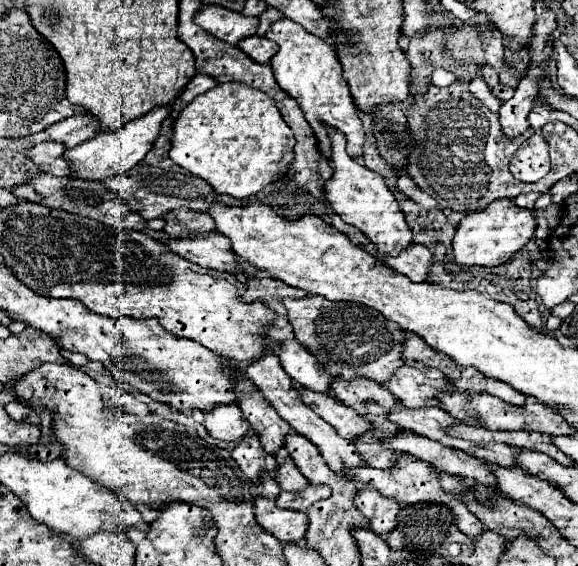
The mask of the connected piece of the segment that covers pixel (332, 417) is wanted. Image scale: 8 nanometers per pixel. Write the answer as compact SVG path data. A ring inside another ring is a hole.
M302 387L298 389L298 395L318 417L330 423L338 431L338 435L346 439L354 439L372 427L372 423L366 417L358 415L356 411L352 411L352 407L346 407L338 399L332 399L328 393L318 393Z

